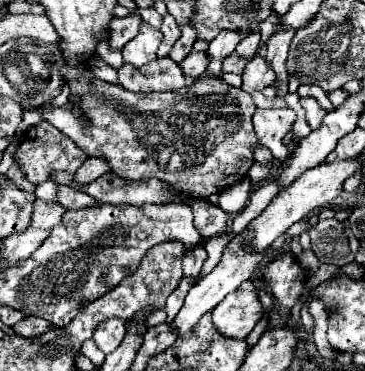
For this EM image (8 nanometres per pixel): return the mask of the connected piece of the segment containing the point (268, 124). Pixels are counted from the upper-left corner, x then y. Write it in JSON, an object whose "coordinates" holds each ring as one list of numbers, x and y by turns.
{"coordinates":[[290,108,256,110,252,122,260,144,270,148,276,160,288,160,288,146,282,140,292,130,292,124,296,122,296,112]]}

